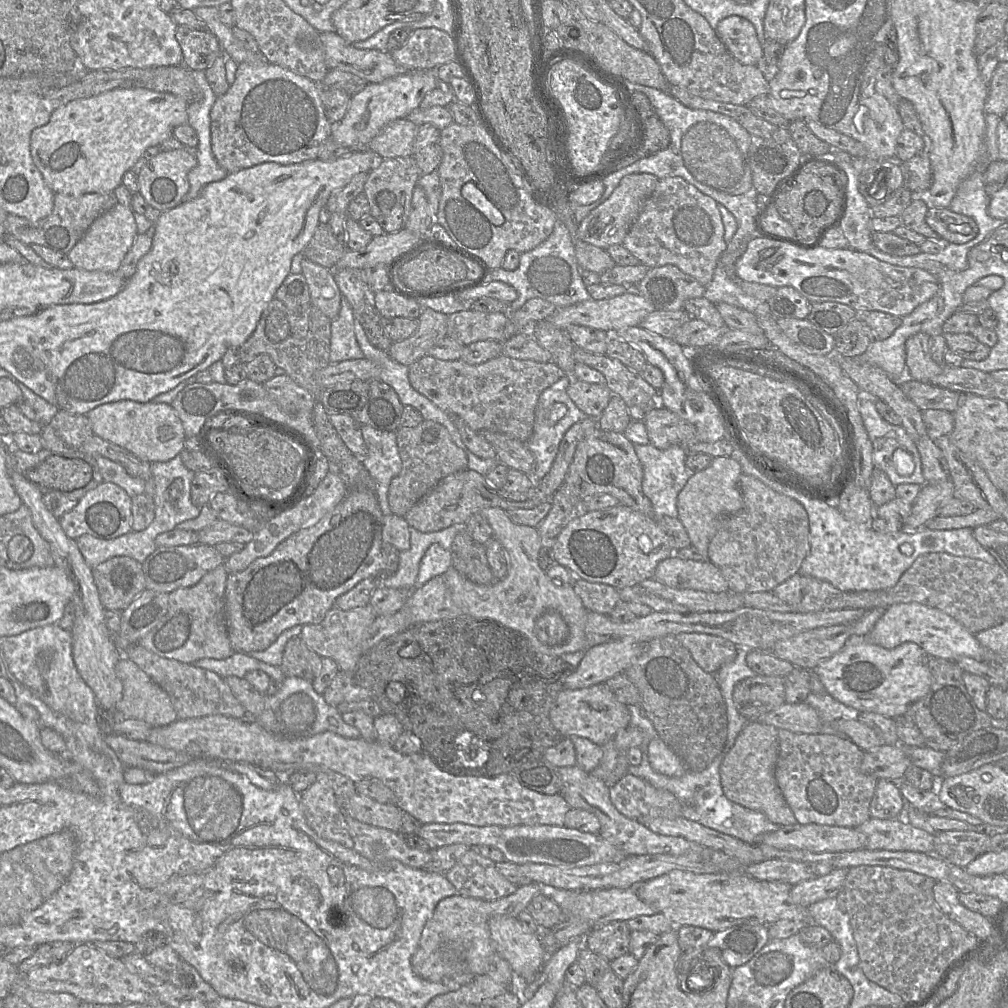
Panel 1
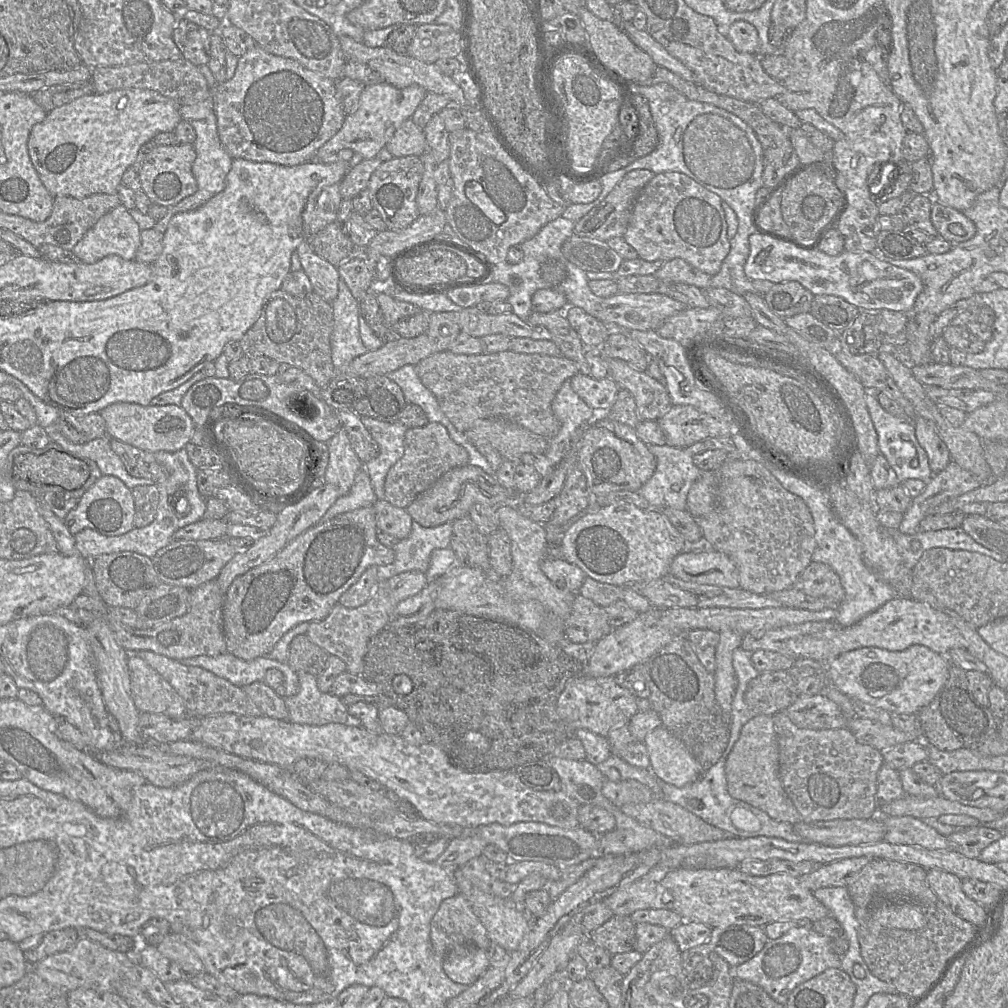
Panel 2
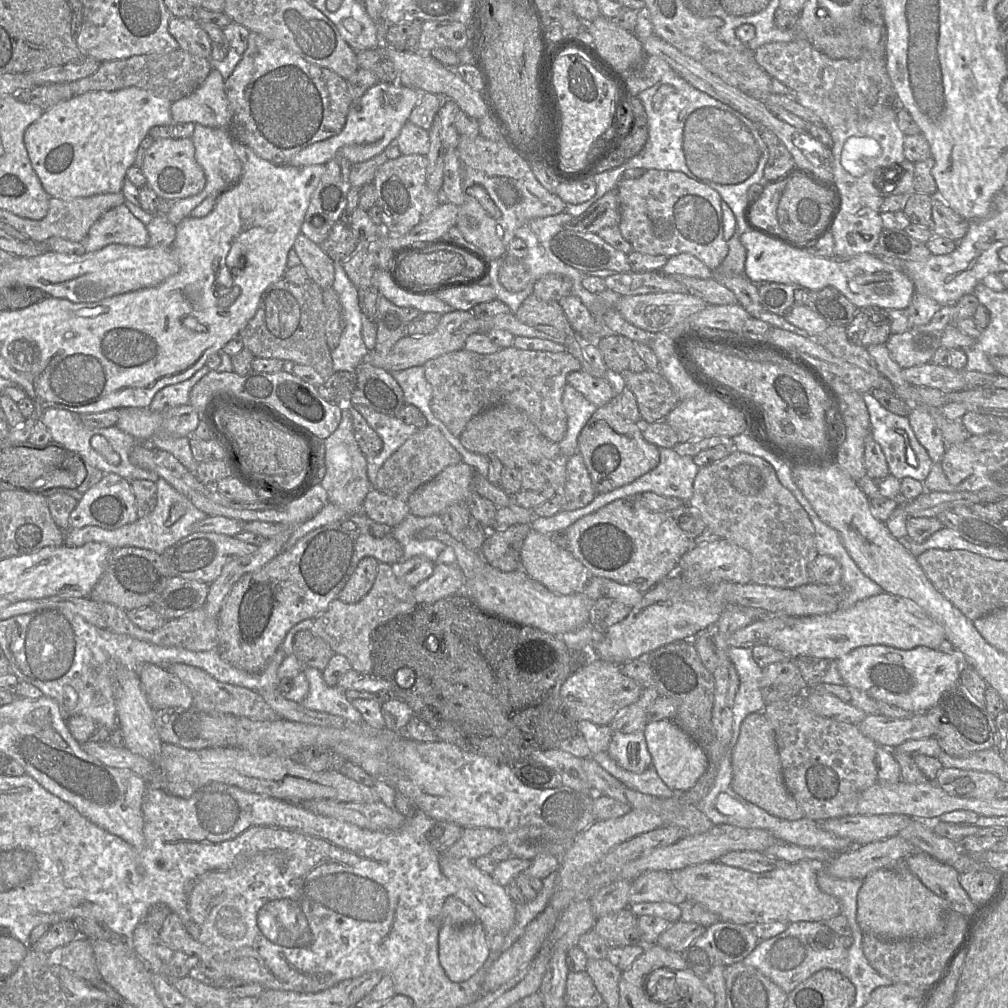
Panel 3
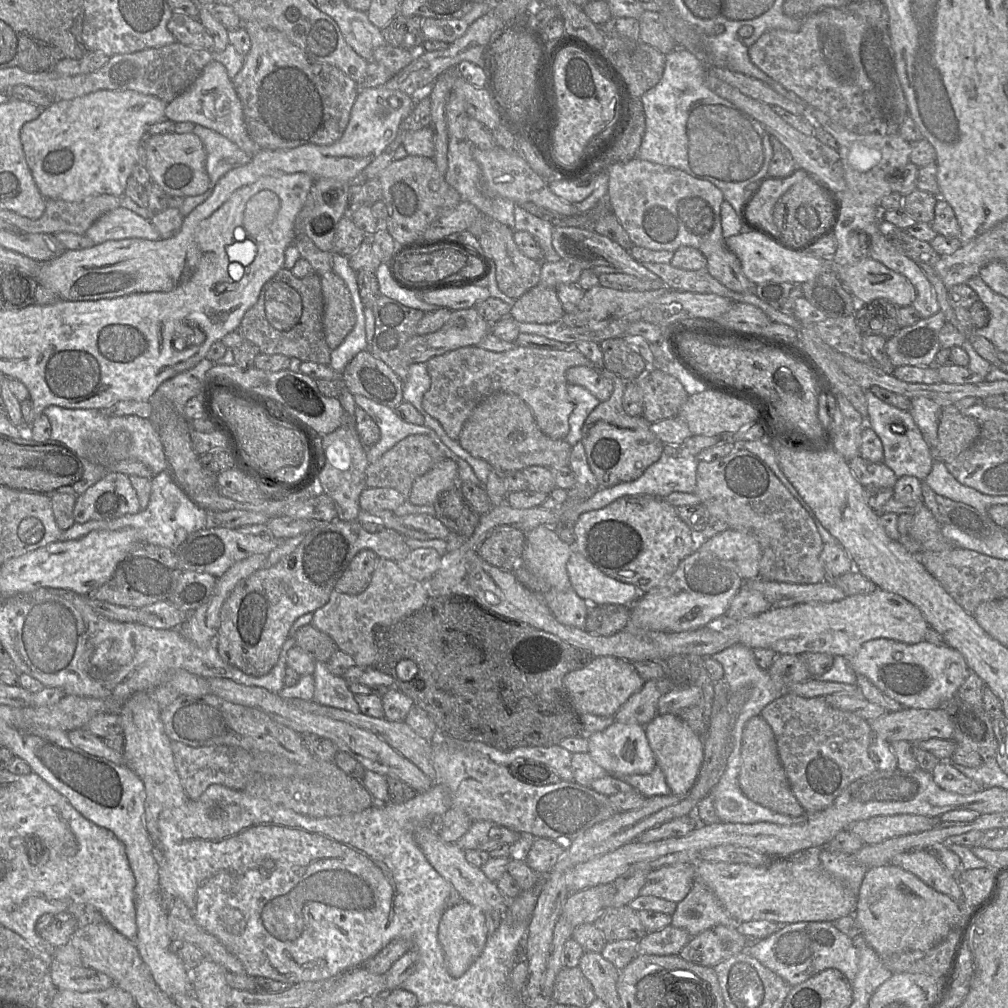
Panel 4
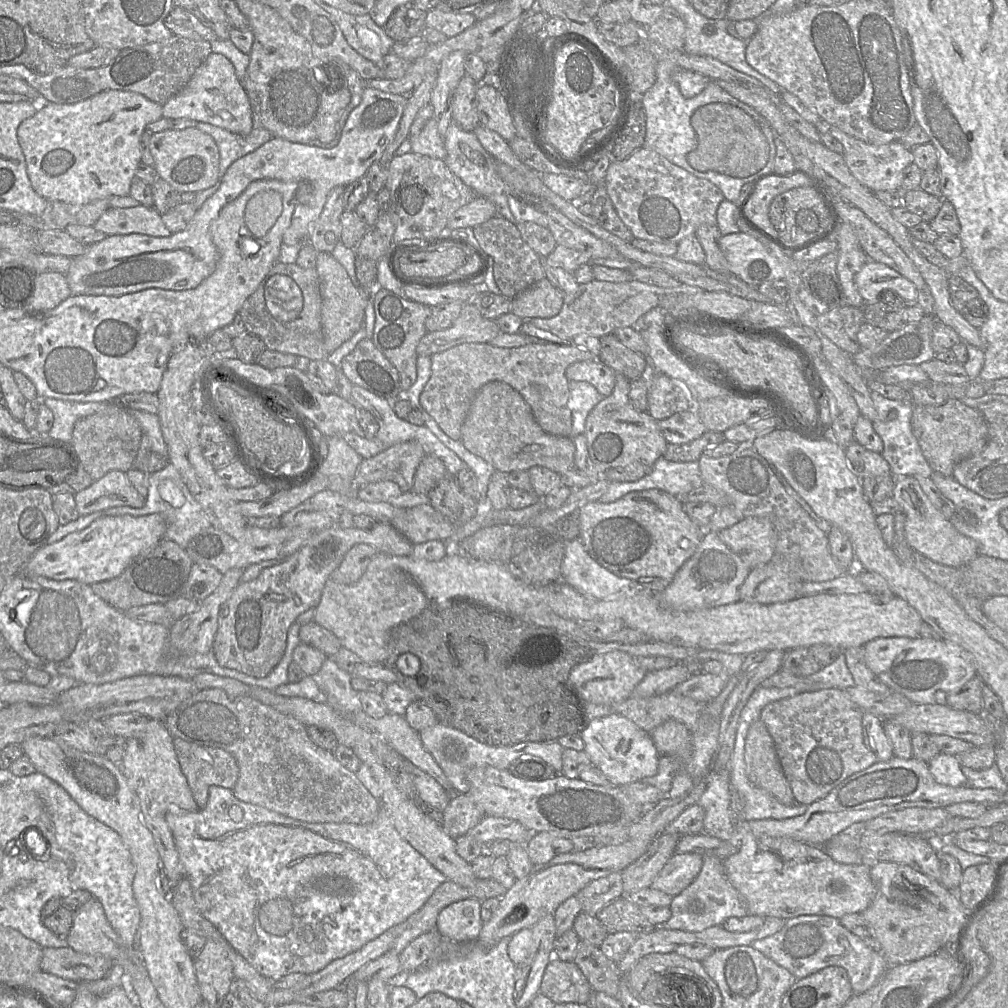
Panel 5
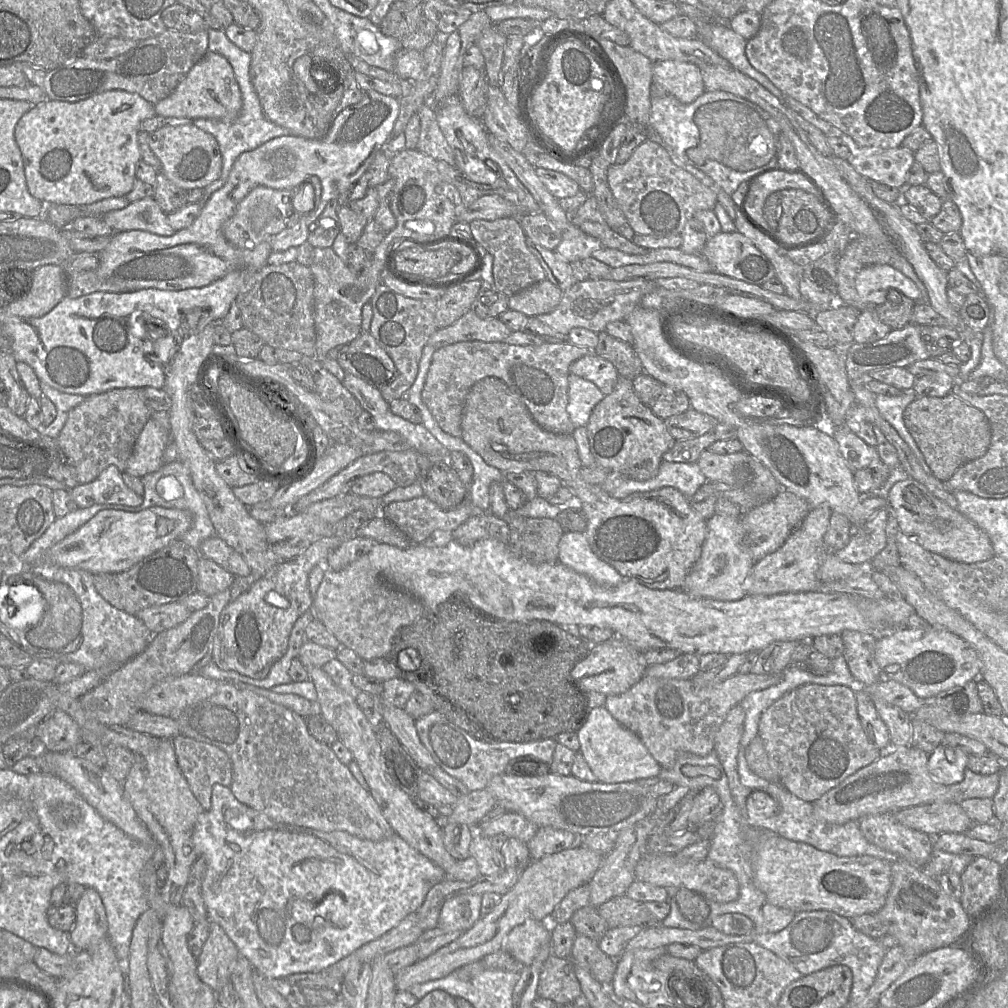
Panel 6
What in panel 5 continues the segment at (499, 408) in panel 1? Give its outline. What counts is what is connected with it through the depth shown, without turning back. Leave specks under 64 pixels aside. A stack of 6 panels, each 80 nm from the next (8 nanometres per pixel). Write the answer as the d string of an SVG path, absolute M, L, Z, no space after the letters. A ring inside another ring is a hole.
M463 343L431 356L431 376L420 395L420 403L450 438L461 440L461 427L478 390L490 381L502 381L522 395L543 431L570 437L572 414L568 407L566 369L575 362L596 358L589 350L574 344L501 348L491 343Z

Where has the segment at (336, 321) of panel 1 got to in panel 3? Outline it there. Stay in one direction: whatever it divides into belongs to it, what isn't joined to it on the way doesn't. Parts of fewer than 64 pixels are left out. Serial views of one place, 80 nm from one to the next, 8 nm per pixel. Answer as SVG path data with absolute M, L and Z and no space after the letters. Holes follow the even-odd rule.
M334 262L333 288L338 294L343 315L343 331L337 347L331 351L334 372L355 372L368 354L363 337L358 289L348 278L343 262Z

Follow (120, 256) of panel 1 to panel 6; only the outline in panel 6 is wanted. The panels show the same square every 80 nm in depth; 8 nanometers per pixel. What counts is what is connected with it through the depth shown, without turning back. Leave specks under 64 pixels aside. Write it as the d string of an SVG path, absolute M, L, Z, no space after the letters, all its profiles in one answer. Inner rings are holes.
M154 197L130 202L126 207L105 213L101 218L114 232L143 230L159 236L171 236L175 233L167 214Z

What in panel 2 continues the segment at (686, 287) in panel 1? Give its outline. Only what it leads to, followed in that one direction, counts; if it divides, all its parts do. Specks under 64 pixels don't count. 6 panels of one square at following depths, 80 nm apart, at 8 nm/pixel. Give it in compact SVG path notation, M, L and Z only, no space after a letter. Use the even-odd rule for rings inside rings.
M682 258L666 261L654 276L663 281L693 285L701 290L710 287L712 279L712 276L695 268Z

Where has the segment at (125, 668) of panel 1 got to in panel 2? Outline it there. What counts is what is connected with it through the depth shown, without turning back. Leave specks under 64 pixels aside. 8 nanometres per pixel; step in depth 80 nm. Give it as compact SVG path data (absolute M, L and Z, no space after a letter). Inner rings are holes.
M136 653L128 654L131 693L140 713L160 713L173 719L186 716L182 698L173 687Z

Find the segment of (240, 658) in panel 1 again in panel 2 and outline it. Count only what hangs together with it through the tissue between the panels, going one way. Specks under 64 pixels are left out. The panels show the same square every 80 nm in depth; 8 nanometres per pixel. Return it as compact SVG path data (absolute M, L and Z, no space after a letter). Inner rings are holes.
M226 652L216 656L201 655L177 661L184 665L206 669L239 687L262 682L267 670L277 668L284 675L284 686L286 688L287 677L282 671L282 664L285 663L269 657L258 657L247 661Z

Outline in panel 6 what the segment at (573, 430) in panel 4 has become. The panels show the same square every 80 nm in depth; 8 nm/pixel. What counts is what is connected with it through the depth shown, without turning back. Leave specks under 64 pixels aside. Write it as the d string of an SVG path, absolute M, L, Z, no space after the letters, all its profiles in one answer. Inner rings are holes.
M569 374L566 410L575 428L587 426L593 409L604 397L605 395L593 382Z

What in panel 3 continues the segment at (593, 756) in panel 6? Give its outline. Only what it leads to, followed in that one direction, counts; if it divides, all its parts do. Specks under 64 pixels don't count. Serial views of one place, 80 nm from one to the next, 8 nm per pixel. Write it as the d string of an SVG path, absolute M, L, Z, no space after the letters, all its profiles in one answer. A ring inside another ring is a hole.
M613 732L606 753L623 769L641 773L652 765L643 732Z

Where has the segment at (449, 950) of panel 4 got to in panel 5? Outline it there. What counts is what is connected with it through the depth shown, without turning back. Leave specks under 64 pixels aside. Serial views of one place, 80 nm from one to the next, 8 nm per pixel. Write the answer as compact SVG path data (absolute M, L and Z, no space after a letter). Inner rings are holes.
M467 898L448 905L438 916L436 930L449 942L475 940L483 924L481 903L479 899Z

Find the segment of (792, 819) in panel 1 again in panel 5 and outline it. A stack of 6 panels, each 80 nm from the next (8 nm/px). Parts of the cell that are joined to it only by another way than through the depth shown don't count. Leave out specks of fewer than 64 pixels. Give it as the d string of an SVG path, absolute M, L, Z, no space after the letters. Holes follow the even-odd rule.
M760 719L749 727L744 761L746 775L755 786L766 790L784 805L797 803L777 756L774 741Z

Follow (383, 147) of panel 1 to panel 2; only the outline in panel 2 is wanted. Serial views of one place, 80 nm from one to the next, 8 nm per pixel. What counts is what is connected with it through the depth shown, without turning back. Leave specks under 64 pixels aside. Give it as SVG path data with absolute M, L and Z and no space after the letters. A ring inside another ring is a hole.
M407 119L395 131L385 148L393 158L405 156L420 157L427 150L423 129L419 128L411 119Z

